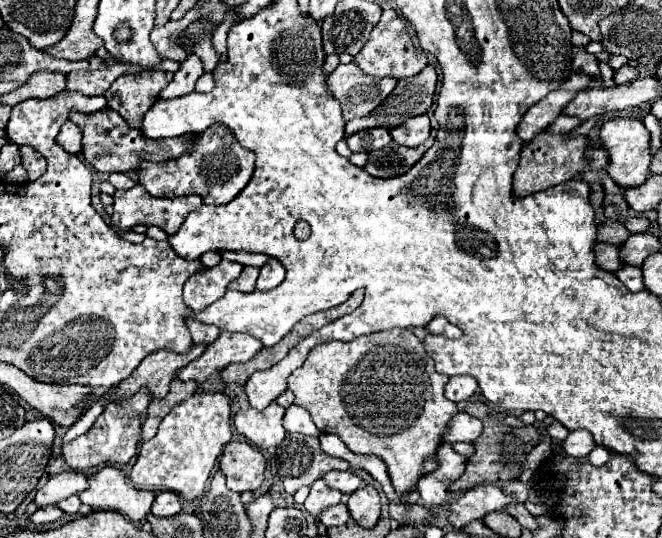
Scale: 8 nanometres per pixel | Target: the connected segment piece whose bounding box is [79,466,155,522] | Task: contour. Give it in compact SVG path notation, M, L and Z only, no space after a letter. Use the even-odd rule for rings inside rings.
M105 466L89 476L89 488L79 498L93 510L115 510L131 522L139 522L149 514L155 492L135 488L119 468Z

